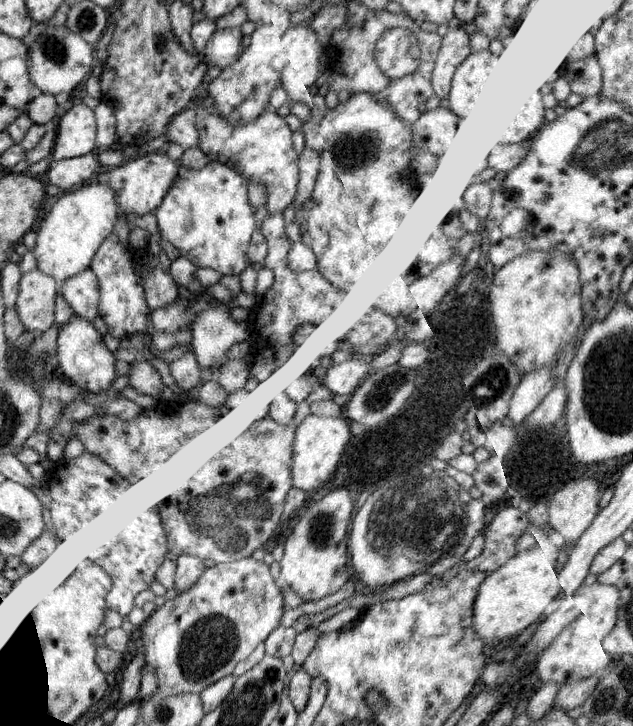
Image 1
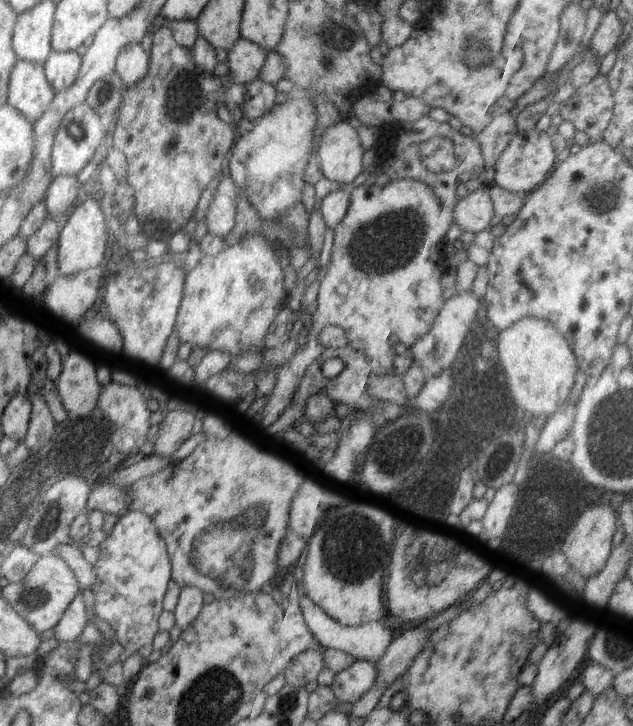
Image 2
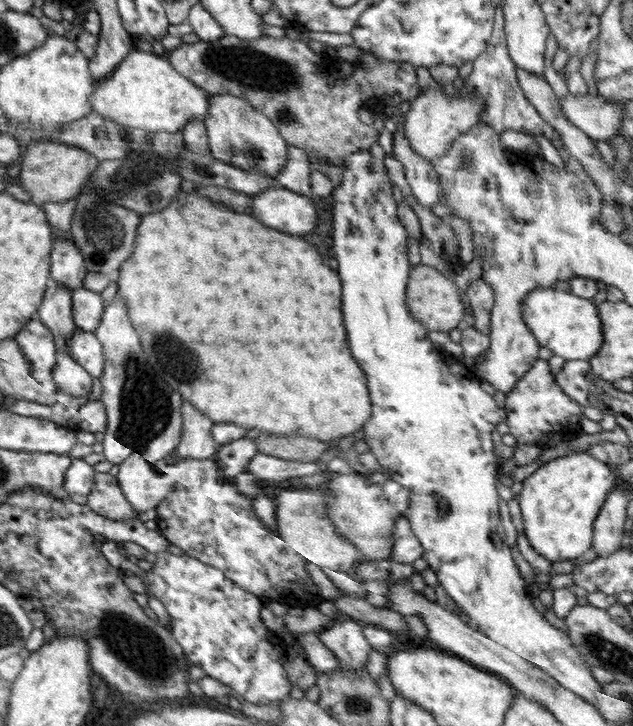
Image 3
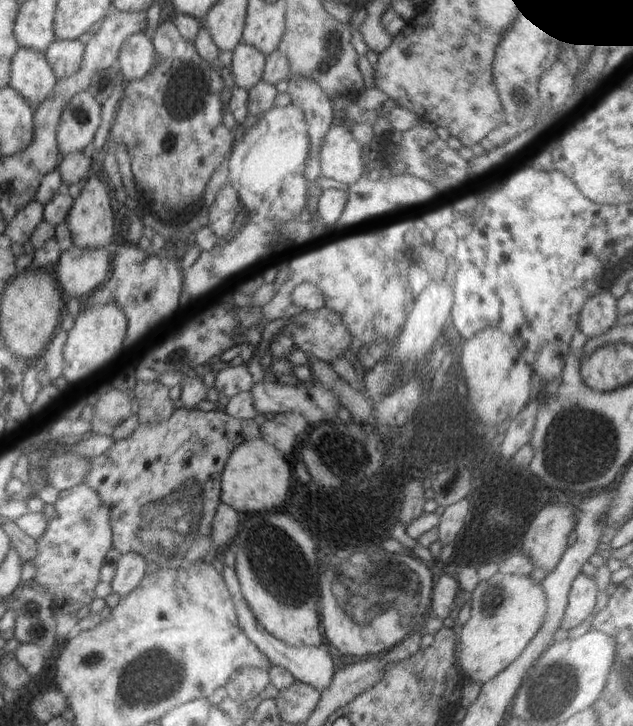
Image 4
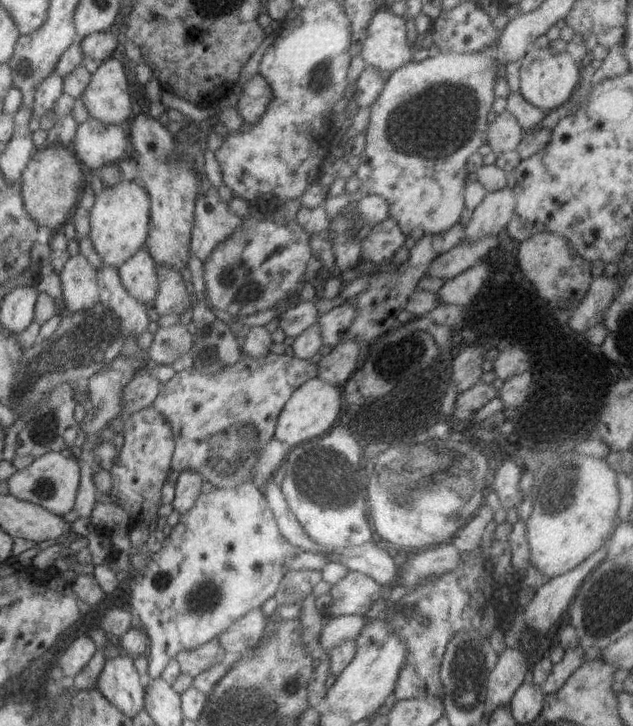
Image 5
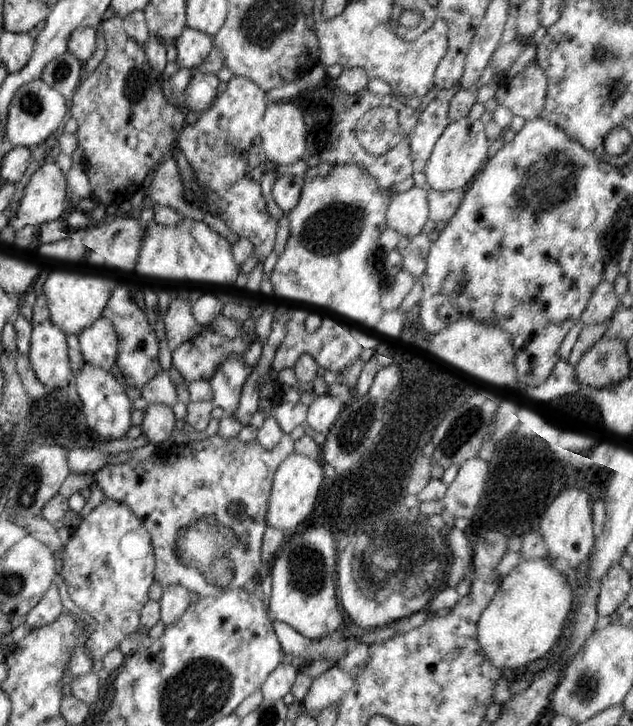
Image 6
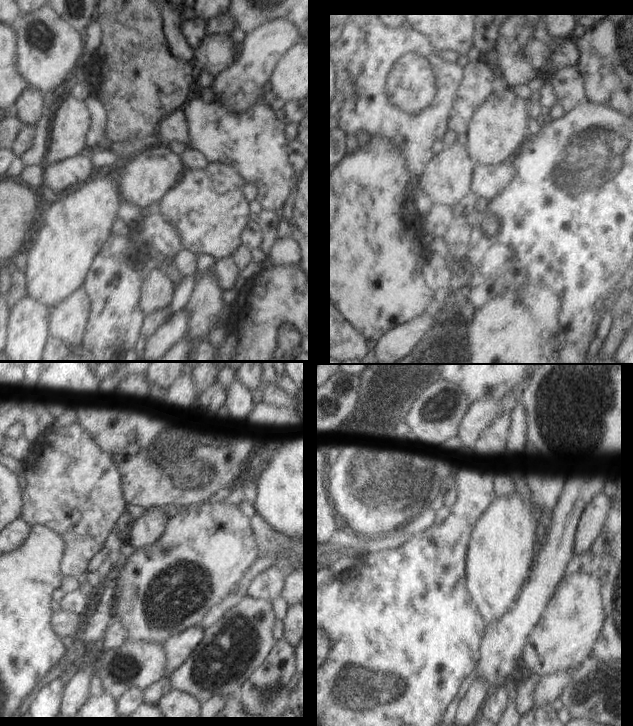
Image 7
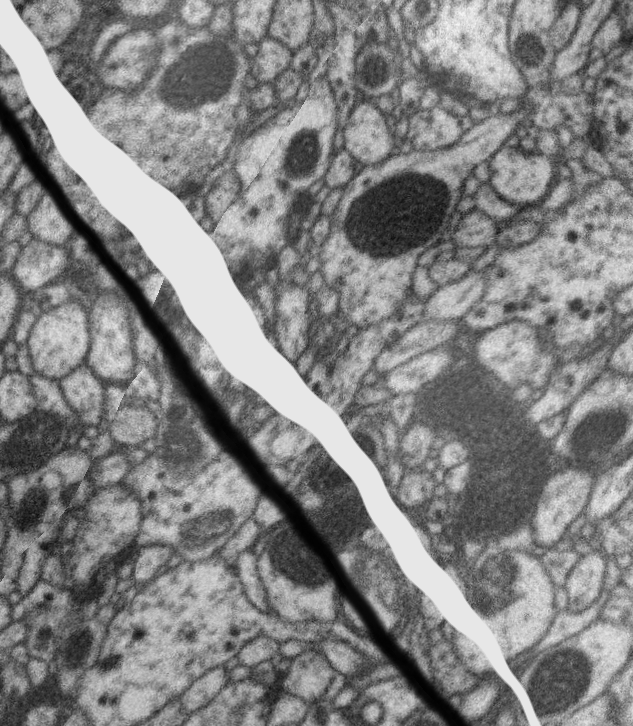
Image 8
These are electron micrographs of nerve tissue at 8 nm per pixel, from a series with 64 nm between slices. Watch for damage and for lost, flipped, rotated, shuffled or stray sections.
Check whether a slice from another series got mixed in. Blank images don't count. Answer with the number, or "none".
3

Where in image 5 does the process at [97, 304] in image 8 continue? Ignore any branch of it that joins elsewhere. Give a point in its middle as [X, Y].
[169, 180]

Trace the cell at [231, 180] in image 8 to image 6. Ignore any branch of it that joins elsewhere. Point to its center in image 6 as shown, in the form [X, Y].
[166, 188]

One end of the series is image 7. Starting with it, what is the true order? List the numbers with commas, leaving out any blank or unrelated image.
7, 1, 6, 2, 4, 5, 8

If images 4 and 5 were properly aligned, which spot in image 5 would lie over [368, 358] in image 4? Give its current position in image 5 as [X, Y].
[425, 258]

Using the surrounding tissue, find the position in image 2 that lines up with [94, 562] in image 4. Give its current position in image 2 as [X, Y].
[155, 590]

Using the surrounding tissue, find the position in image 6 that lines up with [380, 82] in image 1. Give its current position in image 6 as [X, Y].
[357, 160]

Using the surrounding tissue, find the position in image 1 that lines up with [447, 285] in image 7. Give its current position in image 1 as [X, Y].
[468, 240]

